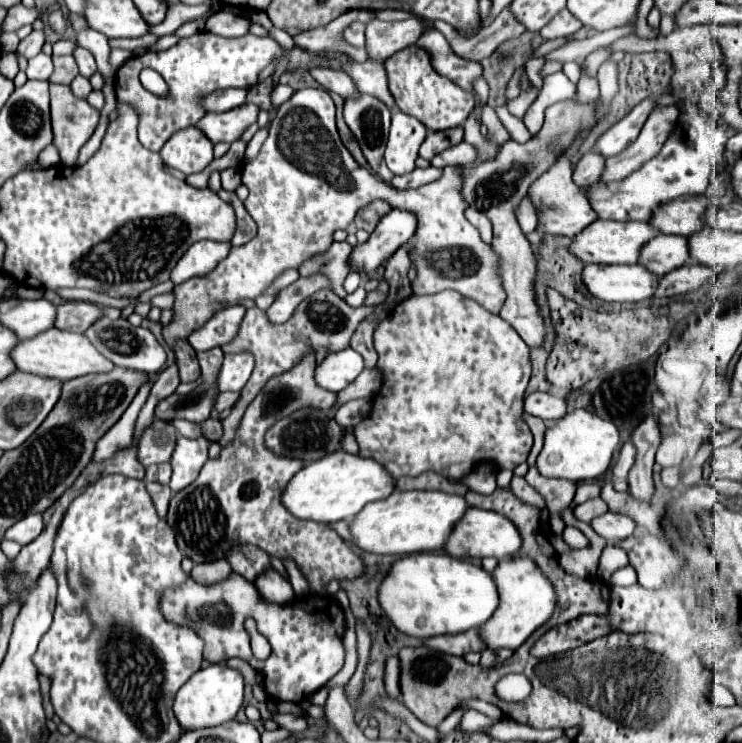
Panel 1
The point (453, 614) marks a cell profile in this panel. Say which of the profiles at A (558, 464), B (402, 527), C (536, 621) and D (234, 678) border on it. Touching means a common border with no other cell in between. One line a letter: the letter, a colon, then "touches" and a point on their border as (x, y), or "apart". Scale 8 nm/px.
A: apart
B: touches (421, 552)
C: touches (498, 598)
D: apart

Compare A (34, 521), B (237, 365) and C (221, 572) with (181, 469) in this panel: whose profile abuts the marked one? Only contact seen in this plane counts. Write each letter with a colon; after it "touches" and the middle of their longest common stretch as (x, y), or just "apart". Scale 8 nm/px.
A: apart
B: apart
C: apart

